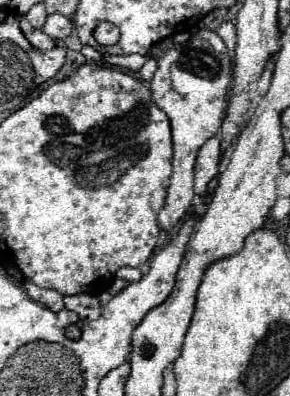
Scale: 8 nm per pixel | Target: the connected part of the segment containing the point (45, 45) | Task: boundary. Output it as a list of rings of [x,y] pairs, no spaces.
[[[24,16],[24,18],[22,18],[22,22],[20,22],[20,30],[24,32],[26,40],[28,40],[34,48],[48,50],[48,48],[52,48],[52,46],[54,46],[54,40],[52,40],[50,36],[46,36],[42,30],[32,28],[32,24],[28,22],[28,18],[26,18],[26,16]]]

